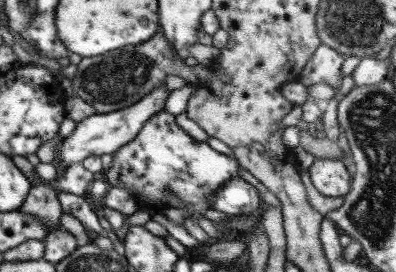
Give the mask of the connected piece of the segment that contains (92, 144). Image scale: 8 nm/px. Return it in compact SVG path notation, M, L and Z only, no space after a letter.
M162 82L157 89L153 89L140 102L128 108L106 114L93 114L81 120L76 124L77 127L73 130L73 134L60 142L57 152L55 152L55 159L59 159L63 163L63 168L67 168L71 163L81 163L83 159L89 156L101 157L105 154L113 156L119 151L119 148L126 146L127 143L139 135L143 124L159 114L159 112L166 112L165 104L169 96L170 93L167 90L166 82Z

